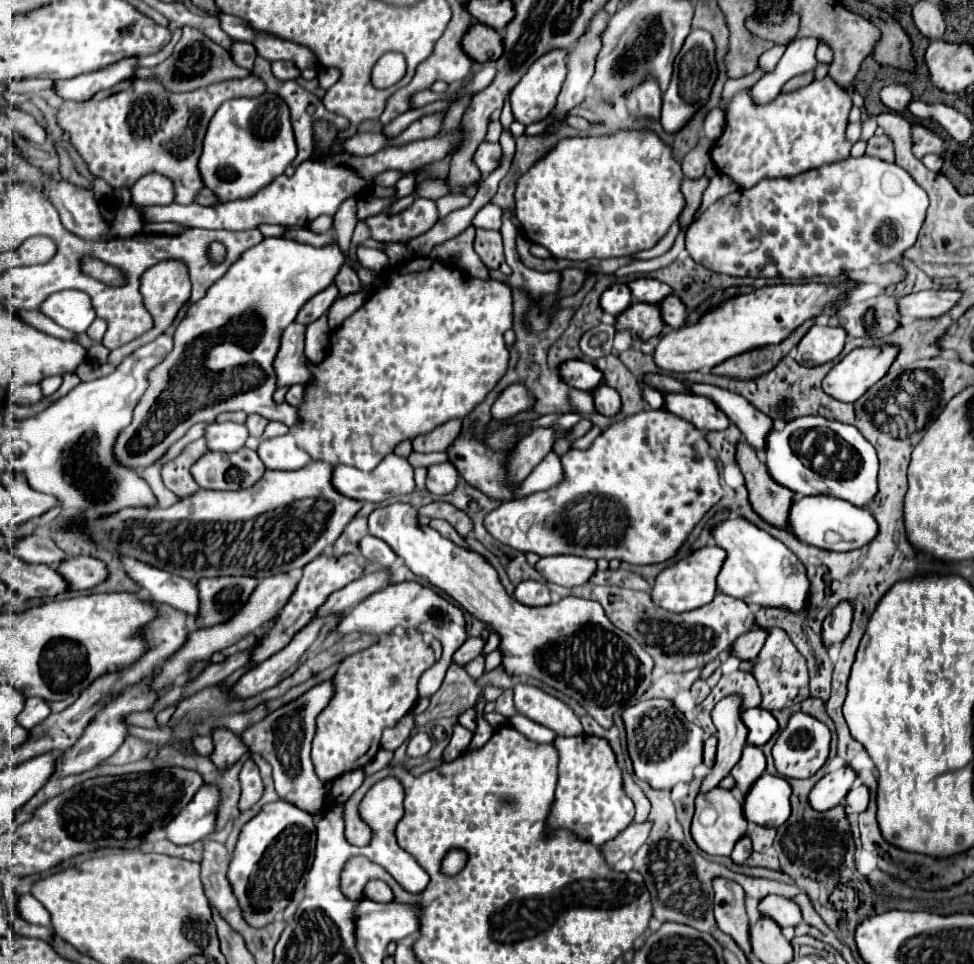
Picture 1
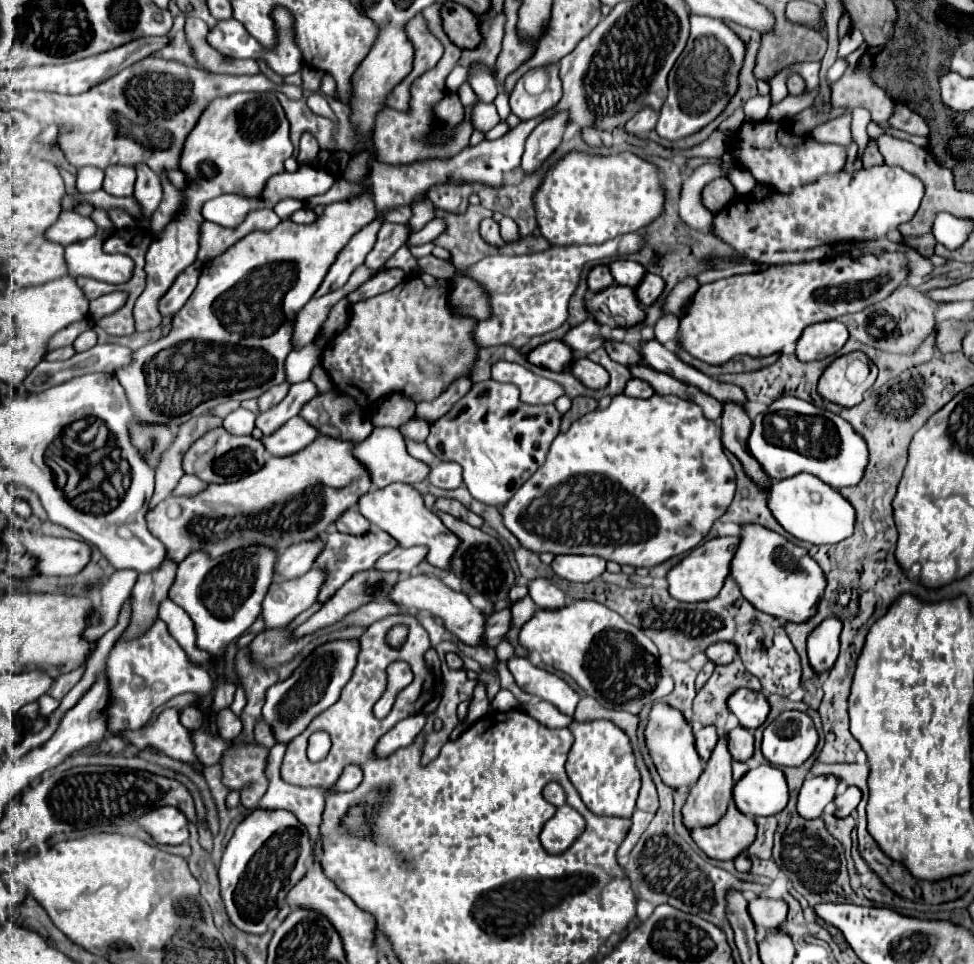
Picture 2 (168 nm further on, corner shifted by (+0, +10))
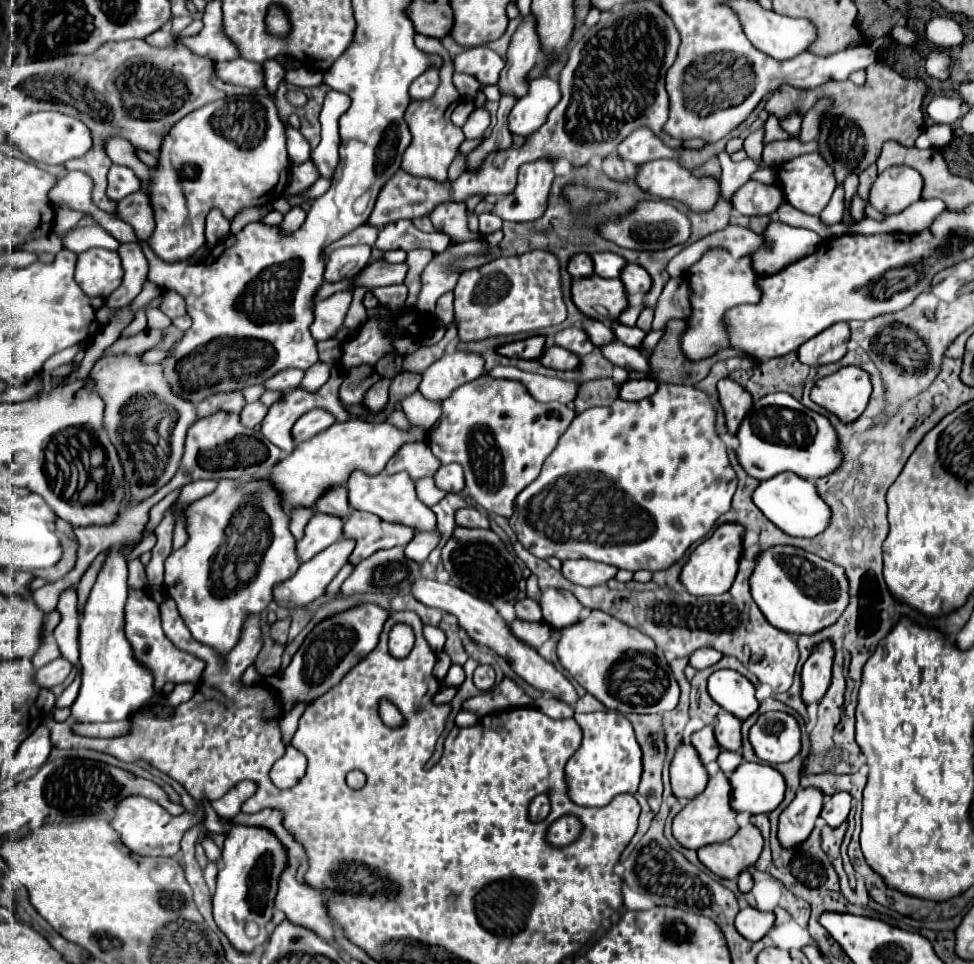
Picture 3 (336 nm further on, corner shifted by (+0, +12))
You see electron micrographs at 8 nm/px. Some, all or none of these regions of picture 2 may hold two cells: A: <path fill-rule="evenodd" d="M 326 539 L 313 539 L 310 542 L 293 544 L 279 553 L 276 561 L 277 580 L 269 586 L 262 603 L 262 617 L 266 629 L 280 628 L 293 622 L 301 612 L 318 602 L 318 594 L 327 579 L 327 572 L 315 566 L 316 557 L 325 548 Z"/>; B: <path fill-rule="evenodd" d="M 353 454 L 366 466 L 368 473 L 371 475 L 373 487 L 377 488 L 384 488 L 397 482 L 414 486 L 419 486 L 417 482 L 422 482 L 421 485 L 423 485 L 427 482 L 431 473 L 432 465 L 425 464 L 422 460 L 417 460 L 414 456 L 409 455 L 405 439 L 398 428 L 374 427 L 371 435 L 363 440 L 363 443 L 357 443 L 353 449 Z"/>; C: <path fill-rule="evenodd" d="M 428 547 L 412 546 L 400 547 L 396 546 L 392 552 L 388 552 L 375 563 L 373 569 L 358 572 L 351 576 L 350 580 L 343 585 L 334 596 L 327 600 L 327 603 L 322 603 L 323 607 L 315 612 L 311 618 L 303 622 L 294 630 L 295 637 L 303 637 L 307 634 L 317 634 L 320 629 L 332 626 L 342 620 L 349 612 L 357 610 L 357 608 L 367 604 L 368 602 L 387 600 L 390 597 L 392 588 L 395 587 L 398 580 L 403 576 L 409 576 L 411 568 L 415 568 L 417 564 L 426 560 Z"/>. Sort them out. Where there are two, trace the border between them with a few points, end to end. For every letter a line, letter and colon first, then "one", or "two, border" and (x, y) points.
A: two, border (314, 565), (297, 577), (277, 579)
B: one
C: two, border (374, 568), (377, 570), (397, 570), (403, 575)

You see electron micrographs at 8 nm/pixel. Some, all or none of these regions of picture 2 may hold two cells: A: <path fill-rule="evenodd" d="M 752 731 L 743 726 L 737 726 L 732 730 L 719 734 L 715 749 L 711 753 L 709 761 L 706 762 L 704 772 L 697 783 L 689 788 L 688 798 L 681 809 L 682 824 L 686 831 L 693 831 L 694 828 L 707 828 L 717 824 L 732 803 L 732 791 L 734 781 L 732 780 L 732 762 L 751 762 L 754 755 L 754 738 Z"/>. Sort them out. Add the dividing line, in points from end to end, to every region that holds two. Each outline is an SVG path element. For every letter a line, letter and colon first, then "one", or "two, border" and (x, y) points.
A: two, border (724, 734), (726, 747), (733, 761)

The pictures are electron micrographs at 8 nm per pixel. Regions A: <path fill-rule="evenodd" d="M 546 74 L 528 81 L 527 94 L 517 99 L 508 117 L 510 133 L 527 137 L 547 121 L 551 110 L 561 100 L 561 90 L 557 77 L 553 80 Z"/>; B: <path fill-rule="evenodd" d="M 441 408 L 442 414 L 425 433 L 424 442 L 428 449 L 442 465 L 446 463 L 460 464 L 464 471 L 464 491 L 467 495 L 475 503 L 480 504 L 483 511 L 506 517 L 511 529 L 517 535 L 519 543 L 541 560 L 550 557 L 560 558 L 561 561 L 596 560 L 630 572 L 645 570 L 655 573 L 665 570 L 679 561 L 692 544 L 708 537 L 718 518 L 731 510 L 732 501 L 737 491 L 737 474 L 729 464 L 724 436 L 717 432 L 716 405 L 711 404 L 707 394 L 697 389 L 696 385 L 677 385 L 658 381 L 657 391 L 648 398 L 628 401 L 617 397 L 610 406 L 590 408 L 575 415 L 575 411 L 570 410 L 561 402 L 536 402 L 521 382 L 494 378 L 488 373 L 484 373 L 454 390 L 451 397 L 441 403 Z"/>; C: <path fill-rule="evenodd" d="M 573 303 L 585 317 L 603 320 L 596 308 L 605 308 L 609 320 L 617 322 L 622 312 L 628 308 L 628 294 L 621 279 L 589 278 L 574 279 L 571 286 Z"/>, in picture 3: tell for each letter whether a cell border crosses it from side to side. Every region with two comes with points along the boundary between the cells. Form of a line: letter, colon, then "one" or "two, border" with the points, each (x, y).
A: one
B: two, border (575, 415), (554, 448), (543, 460), (538, 474), (514, 500), (513, 511), (508, 519)
C: one

